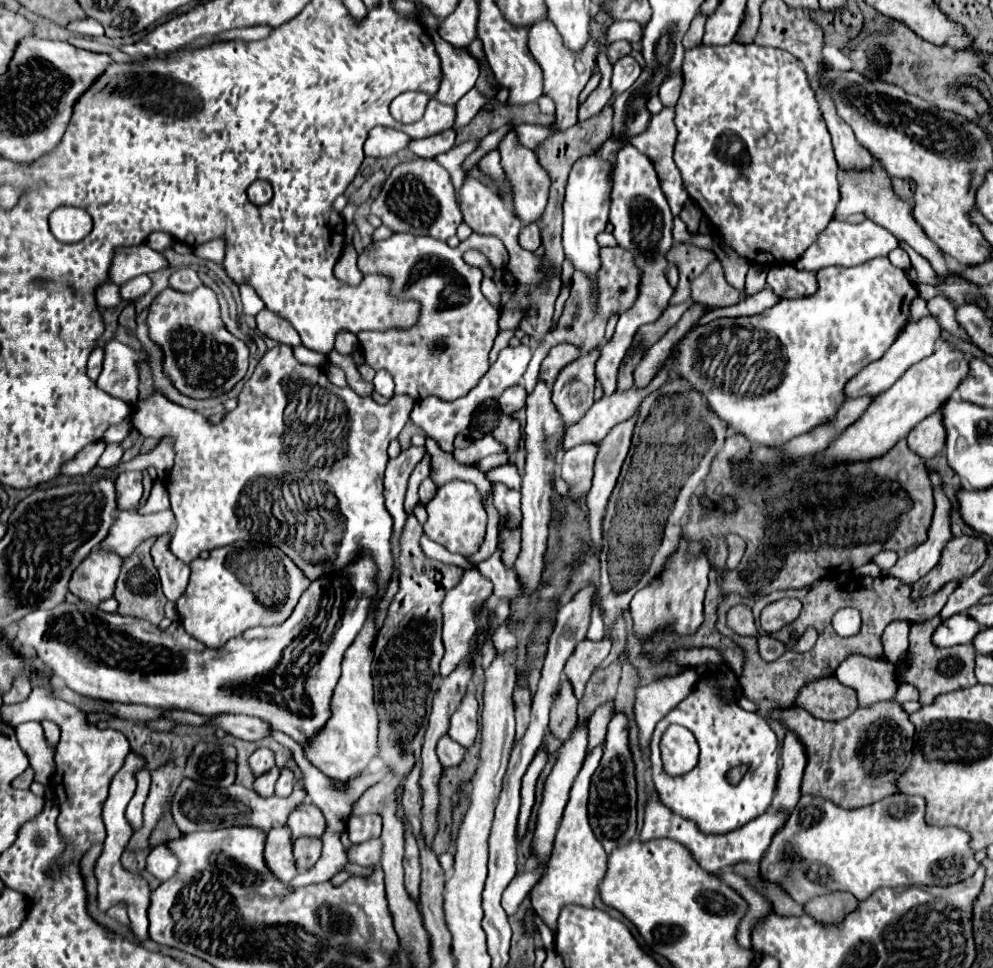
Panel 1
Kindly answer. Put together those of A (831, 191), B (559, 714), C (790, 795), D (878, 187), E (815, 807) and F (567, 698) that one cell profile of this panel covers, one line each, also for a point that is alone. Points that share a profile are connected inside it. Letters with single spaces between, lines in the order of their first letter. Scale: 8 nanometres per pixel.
A
B F
C
D
E

